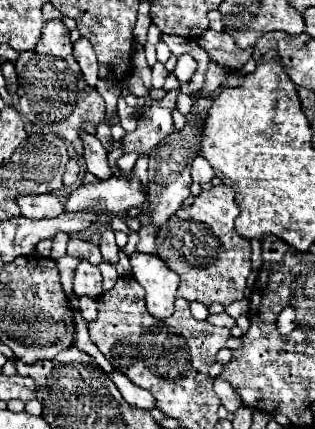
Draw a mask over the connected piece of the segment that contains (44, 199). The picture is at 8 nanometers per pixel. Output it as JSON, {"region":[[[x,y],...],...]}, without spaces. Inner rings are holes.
{"region":[[[52,193],[18,197],[18,207],[22,215],[28,219],[50,219],[50,217],[58,217],[64,211],[62,201]]]}

